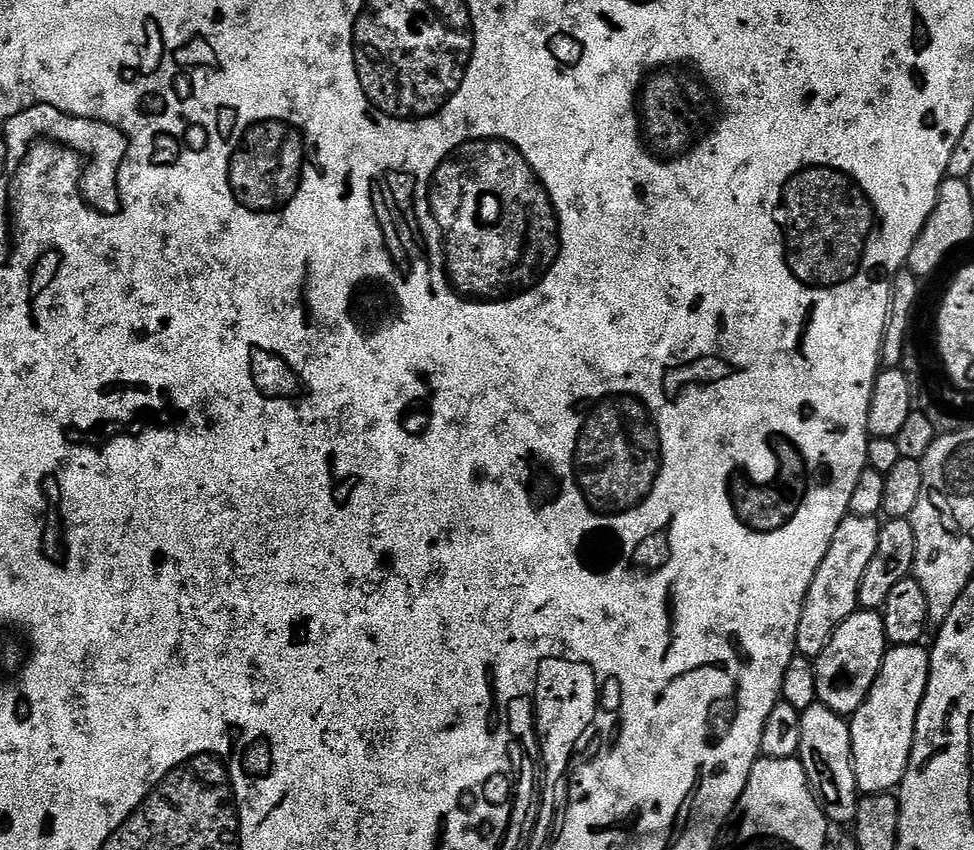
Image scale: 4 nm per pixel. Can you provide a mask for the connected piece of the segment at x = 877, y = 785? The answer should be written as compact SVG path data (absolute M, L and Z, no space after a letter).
M923 643L892 646L885 651L874 686L864 704L850 717L852 765L861 793L892 792L899 789L908 768L916 733L918 710L928 685L930 652Z

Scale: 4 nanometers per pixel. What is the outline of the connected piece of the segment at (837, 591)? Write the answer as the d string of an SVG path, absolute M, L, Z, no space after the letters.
M849 514L838 530L834 530L830 550L826 550L826 558L822 558L822 566L818 566L814 574L814 582L802 606L802 618L798 618L796 651L799 655L809 658L820 656L822 650L826 650L834 630L838 630L838 626L842 626L842 622L846 622L846 618L857 611L862 574L866 574L866 566L870 566L870 558L874 558L874 550L878 550L880 525L881 521L875 516Z

